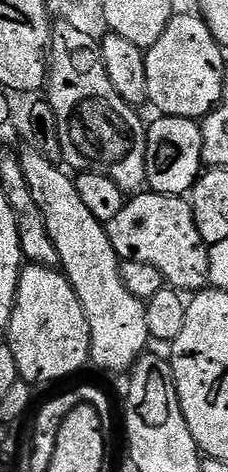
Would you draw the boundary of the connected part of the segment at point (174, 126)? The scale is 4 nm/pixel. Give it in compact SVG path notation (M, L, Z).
M165 115L155 116L155 121L152 120L146 127L146 185L155 193L168 193L171 195L186 195L189 194L190 188L198 182L200 174L203 172L202 164L202 126L193 117L168 117Z

